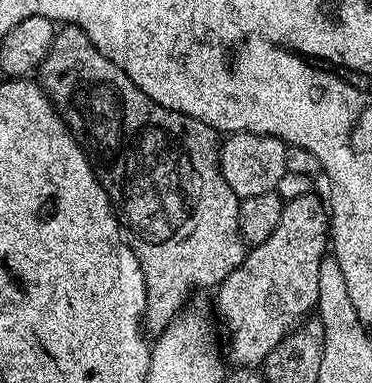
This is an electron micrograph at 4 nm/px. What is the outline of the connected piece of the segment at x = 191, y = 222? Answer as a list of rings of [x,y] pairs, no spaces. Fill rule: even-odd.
[[[66,24],[55,33],[52,40],[52,48],[48,52],[46,59],[42,61],[40,67],[41,74],[40,85],[42,89],[50,97],[50,102],[54,109],[66,121],[66,127],[69,128],[75,140],[81,144],[83,152],[86,153],[86,159],[90,162],[90,167],[94,169],[94,175],[98,177],[98,183],[106,189],[106,195],[109,196],[110,203],[114,206],[114,212],[118,216],[118,225],[127,244],[130,246],[130,250],[138,257],[142,274],[146,278],[146,307],[142,313],[142,325],[145,333],[151,339],[156,340],[170,327],[170,323],[183,313],[184,307],[182,305],[189,300],[190,293],[197,286],[217,288],[233,270],[240,268],[240,264],[246,259],[248,253],[248,243],[242,237],[239,226],[240,200],[232,192],[232,188],[228,188],[228,184],[222,175],[222,170],[218,166],[218,152],[220,149],[219,131],[213,130],[208,124],[204,124],[192,116],[184,116],[180,112],[169,110],[160,104],[156,104],[156,100],[152,100],[143,90],[136,88],[136,84],[132,84],[130,77],[120,68],[116,68],[116,64],[112,64],[112,60],[108,60],[108,56],[101,54],[88,40],[86,33],[78,26]]]

